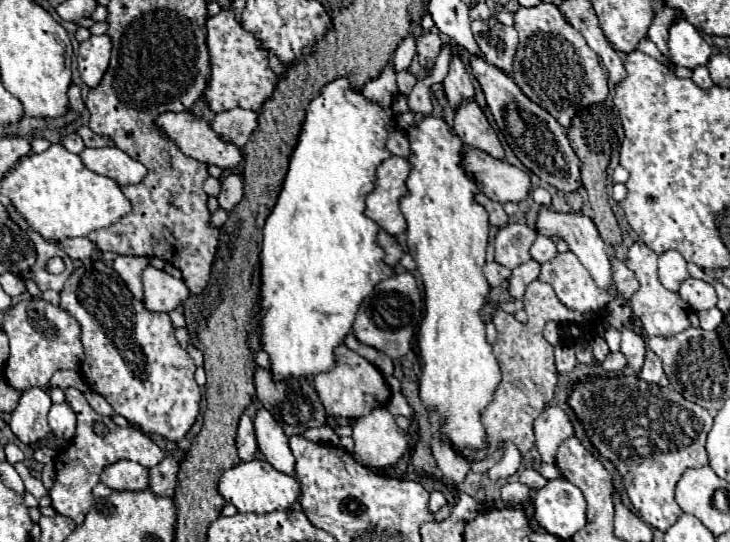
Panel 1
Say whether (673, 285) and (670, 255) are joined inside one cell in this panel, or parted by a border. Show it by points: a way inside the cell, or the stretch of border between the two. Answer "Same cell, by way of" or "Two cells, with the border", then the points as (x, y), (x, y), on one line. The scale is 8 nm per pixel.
Same cell, by way of (669, 270)

